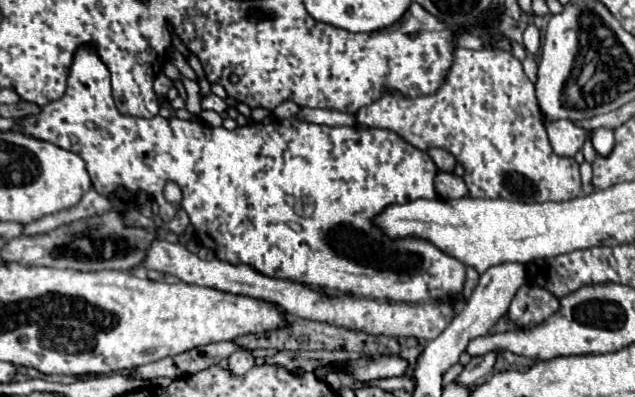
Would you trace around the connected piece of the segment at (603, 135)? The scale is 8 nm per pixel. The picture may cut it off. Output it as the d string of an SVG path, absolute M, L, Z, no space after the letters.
M596 129L592 135L592 145L596 149L596 153L600 155L610 155L612 147L614 147L614 135L612 129Z

